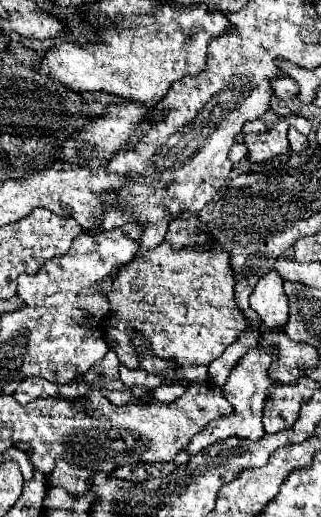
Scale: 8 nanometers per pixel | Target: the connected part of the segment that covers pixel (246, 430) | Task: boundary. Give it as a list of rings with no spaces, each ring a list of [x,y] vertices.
[[[255,347],[251,349],[251,353],[247,353],[247,357],[243,357],[243,361],[239,361],[239,365],[235,367],[235,373],[231,373],[227,385],[223,387],[223,393],[227,397],[227,401],[231,401],[231,405],[235,407],[235,415],[225,417],[223,421],[215,421],[215,425],[211,425],[211,429],[203,429],[203,433],[195,435],[187,447],[189,455],[201,453],[207,447],[215,445],[215,443],[223,443],[229,437],[241,437],[241,439],[251,439],[251,441],[259,441],[265,435],[263,429],[263,405],[267,399],[267,393],[271,387],[275,387],[275,381],[271,381],[267,377],[267,365],[271,365],[271,353],[263,353],[263,349]]]

